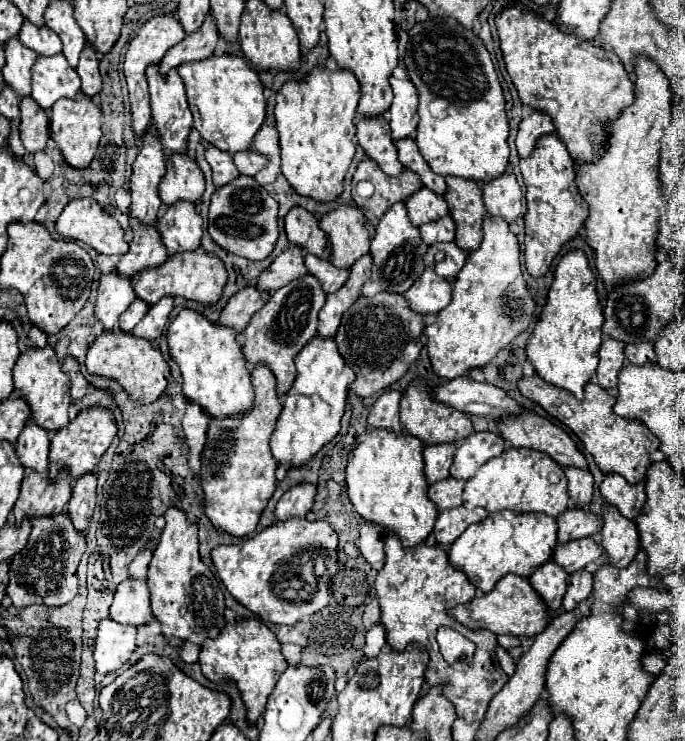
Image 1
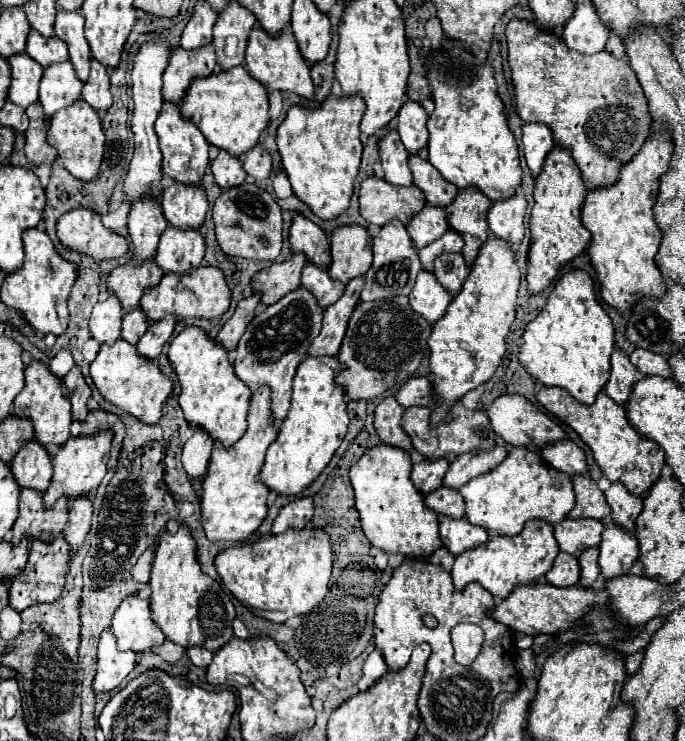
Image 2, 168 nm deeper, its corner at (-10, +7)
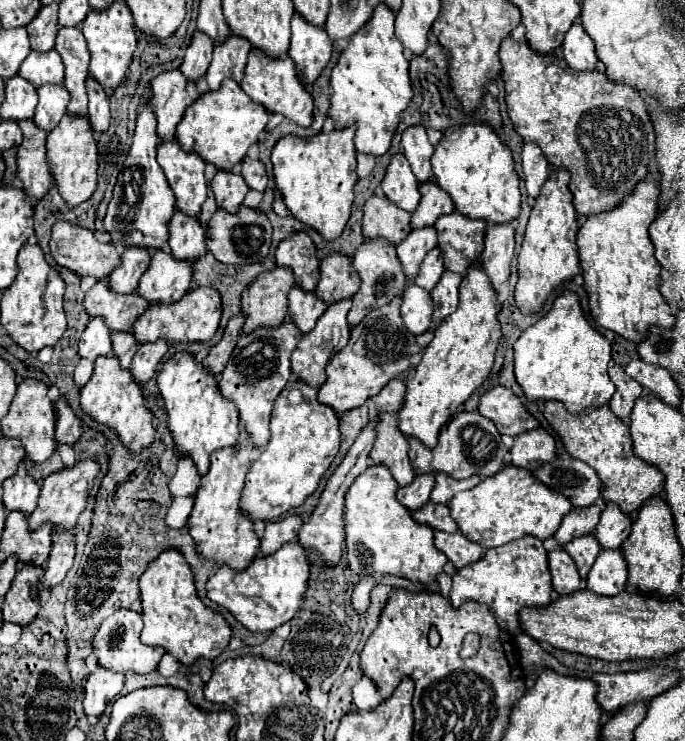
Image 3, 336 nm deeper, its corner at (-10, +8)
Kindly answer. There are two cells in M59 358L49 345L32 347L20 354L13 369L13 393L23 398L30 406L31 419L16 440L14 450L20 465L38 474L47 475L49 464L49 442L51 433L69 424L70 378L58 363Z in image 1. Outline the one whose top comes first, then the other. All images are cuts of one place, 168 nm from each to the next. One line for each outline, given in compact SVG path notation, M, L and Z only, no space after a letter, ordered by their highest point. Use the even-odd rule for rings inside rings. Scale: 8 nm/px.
M49 345L32 347L20 354L13 369L13 393L30 406L31 419L37 426L54 433L69 424L70 378L58 363L59 358Z
M28 419L26 427L16 440L14 450L20 465L38 474L47 475L49 464L50 433L40 428L32 419Z

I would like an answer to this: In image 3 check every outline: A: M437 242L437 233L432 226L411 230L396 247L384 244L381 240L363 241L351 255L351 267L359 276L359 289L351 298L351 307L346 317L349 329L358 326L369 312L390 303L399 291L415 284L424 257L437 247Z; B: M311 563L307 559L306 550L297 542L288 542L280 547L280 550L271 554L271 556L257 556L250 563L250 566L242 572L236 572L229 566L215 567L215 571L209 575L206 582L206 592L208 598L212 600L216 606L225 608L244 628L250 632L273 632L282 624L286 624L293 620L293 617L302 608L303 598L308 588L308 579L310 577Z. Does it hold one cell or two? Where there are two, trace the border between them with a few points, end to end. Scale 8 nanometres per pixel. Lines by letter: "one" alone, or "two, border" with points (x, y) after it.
A: two, border (395, 247), (394, 252), (404, 277), (404, 284), (402, 286), (404, 289)
B: one

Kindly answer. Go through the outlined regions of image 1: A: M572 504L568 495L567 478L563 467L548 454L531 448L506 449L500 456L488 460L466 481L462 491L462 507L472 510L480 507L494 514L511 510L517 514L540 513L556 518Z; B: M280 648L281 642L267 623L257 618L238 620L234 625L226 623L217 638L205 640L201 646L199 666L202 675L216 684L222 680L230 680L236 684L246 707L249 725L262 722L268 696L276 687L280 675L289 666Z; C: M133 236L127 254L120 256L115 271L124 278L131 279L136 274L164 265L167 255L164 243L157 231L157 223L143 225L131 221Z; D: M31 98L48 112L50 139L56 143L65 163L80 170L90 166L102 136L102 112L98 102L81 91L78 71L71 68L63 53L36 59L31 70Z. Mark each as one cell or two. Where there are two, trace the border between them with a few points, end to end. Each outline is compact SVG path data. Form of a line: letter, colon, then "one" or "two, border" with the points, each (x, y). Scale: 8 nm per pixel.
A: one
B: one
C: one
D: two, border (80, 91), (71, 98), (61, 97), (48, 112)

